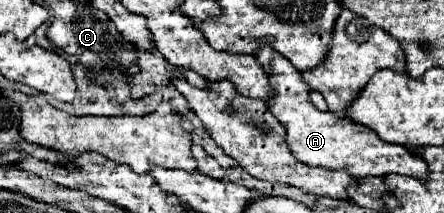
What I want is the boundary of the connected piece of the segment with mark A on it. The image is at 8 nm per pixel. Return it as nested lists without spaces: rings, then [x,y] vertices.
[[[263,44],[257,60],[261,62],[265,74],[269,76],[271,88],[275,92],[275,98],[267,100],[269,110],[285,126],[287,144],[295,158],[303,160],[303,164],[327,170],[345,168],[355,178],[403,174],[417,180],[427,180],[427,162],[419,154],[413,154],[403,146],[383,142],[371,128],[363,124],[355,124],[351,120],[337,118],[331,112],[317,110],[309,98],[311,88],[307,88],[307,82],[303,82],[301,72],[293,68],[293,64],[285,56]]]

